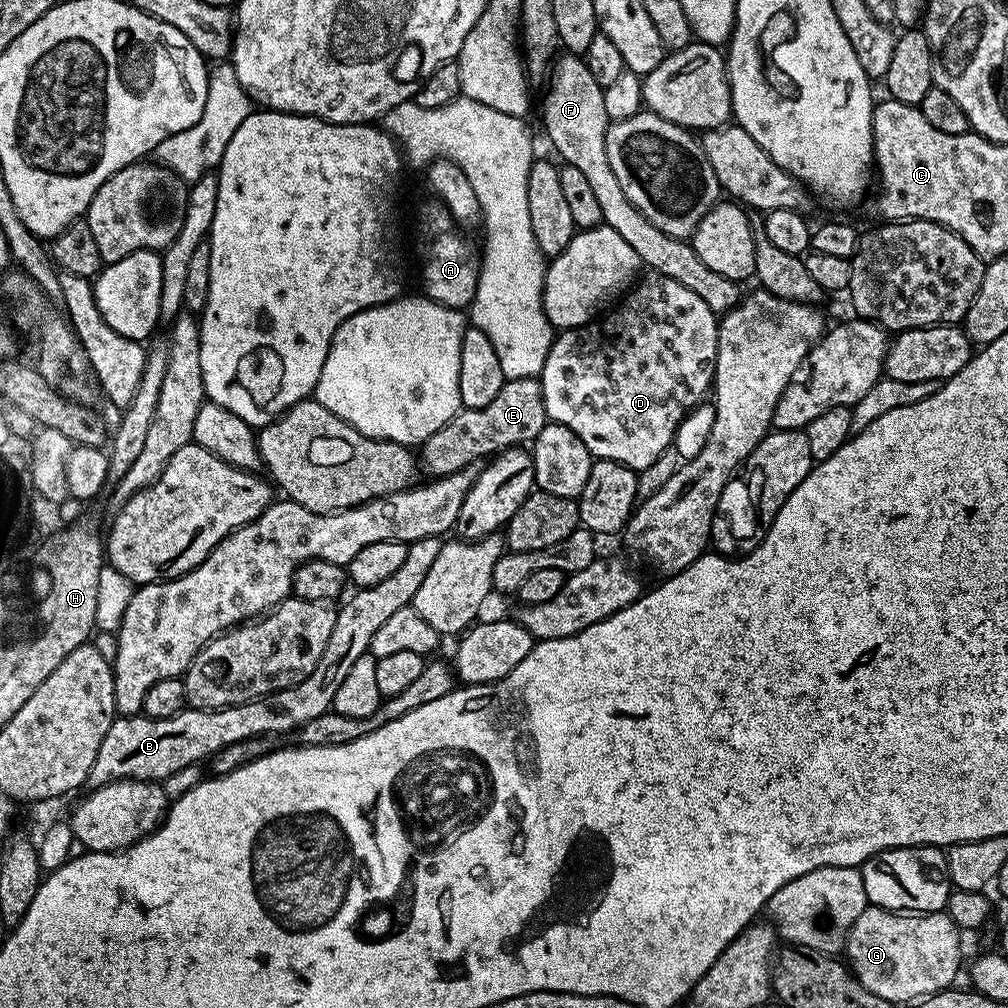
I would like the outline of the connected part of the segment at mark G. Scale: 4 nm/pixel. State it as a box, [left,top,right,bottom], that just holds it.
[846,906,961,1006]

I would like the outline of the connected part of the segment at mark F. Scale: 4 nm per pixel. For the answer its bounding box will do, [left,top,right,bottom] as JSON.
[544,54,742,314]

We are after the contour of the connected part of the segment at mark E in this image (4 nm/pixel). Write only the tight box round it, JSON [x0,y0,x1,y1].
[418,377,548,478]

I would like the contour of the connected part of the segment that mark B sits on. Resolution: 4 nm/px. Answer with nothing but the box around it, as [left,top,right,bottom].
[86,536,442,789]

